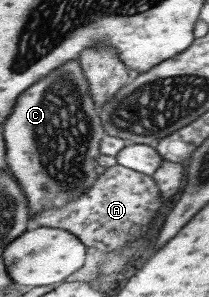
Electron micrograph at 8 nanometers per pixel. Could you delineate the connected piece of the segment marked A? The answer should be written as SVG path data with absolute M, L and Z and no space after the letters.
M116 163L113 167L106 167L85 193L60 208L38 211L31 218L39 227L67 230L85 248L93 247L99 252L107 253L119 250L128 241L142 237L157 215L161 202L159 188L152 176L143 175Z

